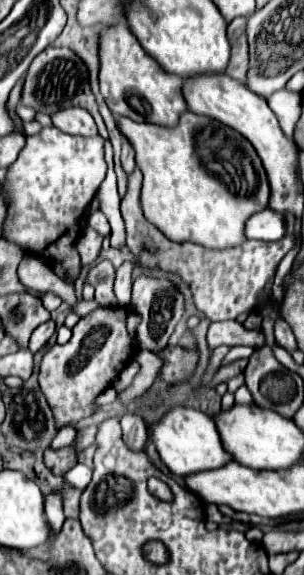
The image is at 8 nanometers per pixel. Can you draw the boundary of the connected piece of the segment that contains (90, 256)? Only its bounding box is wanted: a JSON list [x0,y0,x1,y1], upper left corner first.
[77,228,103,266]

